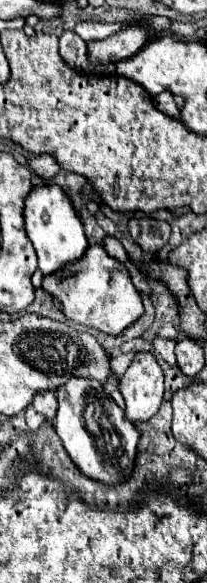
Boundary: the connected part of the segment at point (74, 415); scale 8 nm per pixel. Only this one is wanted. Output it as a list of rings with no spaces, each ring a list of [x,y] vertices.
[[[74,377],[66,385],[58,387],[58,415],[56,415],[56,433],[62,439],[64,449],[76,463],[76,467],[102,483],[120,483],[126,481],[136,455],[138,431],[134,423],[130,423],[124,415],[124,409],[116,405],[116,401],[104,393],[102,383],[96,379]]]

